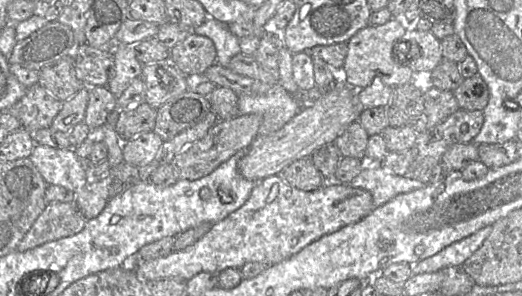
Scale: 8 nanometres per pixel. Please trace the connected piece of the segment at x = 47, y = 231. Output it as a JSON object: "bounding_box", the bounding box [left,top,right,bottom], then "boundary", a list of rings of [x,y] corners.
{"bounding_box":[16,202,87,251],"boundary":[[[49,202],[18,244],[16,251],[27,251],[83,230],[87,222],[75,202]]]}

